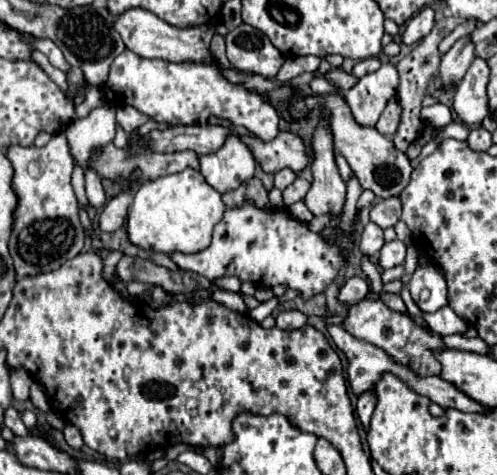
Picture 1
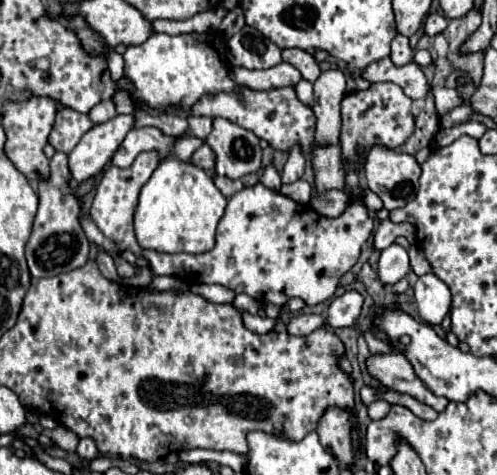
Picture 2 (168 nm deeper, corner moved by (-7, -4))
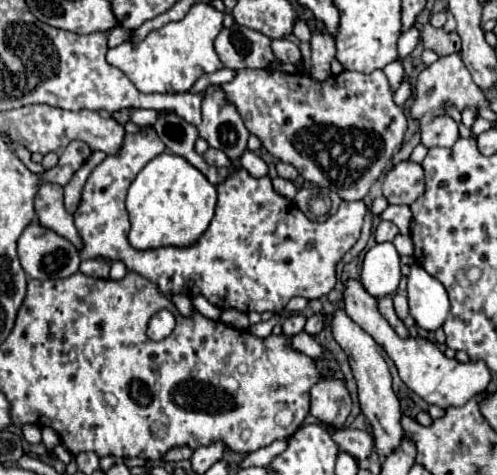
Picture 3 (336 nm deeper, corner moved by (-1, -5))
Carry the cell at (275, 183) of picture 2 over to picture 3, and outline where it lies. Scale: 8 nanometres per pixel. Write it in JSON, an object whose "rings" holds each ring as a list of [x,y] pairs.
{"rings":[[[245,150],[239,162],[241,162],[241,166],[243,166],[245,170],[249,170],[249,174],[253,174],[255,178],[261,178],[261,174],[267,174],[267,164],[265,164],[259,156],[255,156],[251,150]]]}

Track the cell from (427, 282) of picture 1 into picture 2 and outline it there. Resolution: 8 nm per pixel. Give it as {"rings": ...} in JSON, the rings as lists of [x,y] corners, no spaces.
{"rings":[[[427,273],[415,283],[415,301],[421,319],[429,325],[439,325],[451,309],[451,291],[439,277]]]}

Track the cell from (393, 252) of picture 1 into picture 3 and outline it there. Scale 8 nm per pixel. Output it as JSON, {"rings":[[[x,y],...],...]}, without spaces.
{"rings":[[[391,242],[375,244],[363,258],[361,284],[373,298],[393,294],[401,280],[399,254]]]}

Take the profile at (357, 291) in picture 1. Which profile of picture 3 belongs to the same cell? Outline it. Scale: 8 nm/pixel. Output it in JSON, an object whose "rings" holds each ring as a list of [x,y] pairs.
{"rings":[[[313,314],[311,318],[307,318],[307,324],[305,324],[305,332],[307,334],[311,334],[311,336],[315,336],[315,334],[319,334],[321,332],[321,328],[323,328],[323,316],[319,316],[319,314]]]}

